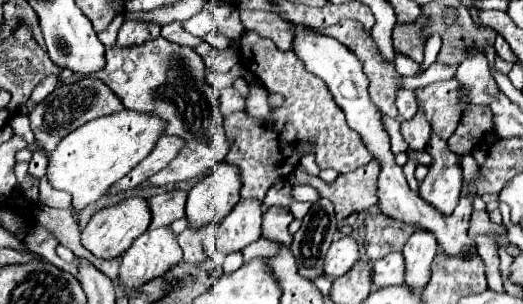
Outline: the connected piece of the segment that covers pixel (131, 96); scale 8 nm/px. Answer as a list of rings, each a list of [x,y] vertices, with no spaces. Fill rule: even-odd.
[[[162,36],[156,38],[154,42],[146,42],[144,46],[134,46],[134,48],[114,46],[110,50],[106,50],[104,70],[100,70],[100,74],[94,74],[94,76],[100,78],[110,90],[114,90],[114,94],[122,100],[126,110],[146,112],[146,114],[154,114],[154,116],[162,118],[166,124],[164,134],[166,136],[178,136],[184,140],[184,148],[178,152],[178,156],[164,170],[160,170],[158,174],[154,174],[145,182],[150,182],[152,186],[167,187],[168,189],[172,185],[172,190],[180,189],[188,193],[202,178],[210,176],[212,170],[220,162],[226,160],[226,154],[230,152],[230,142],[228,142],[226,132],[224,132],[220,102],[218,102],[214,88],[208,86],[204,80],[204,76],[206,76],[204,60],[192,48],[168,42]]]

